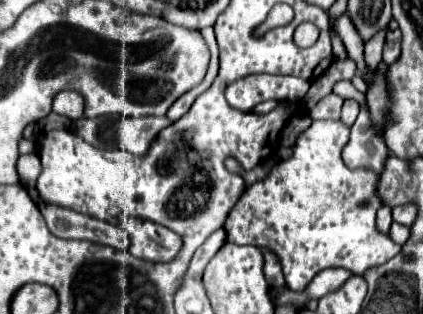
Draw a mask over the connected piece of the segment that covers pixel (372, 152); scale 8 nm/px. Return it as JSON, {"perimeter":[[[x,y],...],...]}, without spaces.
{"perimeter":[[[362,104],[358,118],[350,128],[350,142],[344,148],[344,162],[350,168],[368,166],[376,172],[382,172],[386,158],[388,148],[384,144],[384,138],[372,126],[368,104]]]}

